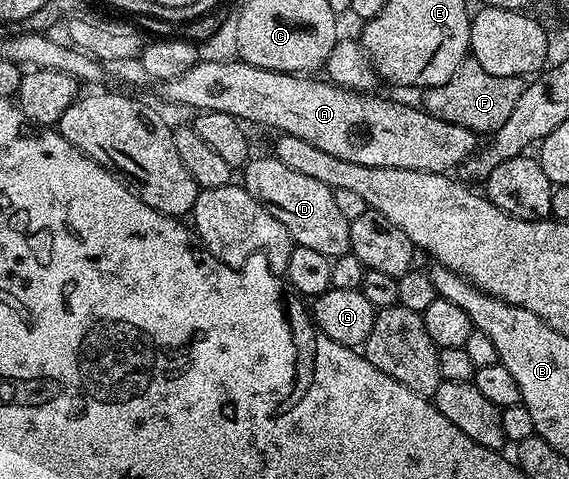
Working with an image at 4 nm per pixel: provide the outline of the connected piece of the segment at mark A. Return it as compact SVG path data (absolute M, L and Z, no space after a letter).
M200 59L182 75L163 82L162 89L165 99L176 105L189 105L192 111L222 111L241 123L249 121L252 125L265 125L268 129L277 129L277 134L306 139L306 143L314 143L318 151L326 151L326 155L334 155L338 159L346 159L346 163L358 163L362 167L409 169L448 175L459 170L460 164L477 152L477 134L466 127L458 127L456 123L446 123L422 107L416 106L415 109L400 101L383 101L380 97L371 97L371 92L345 89L343 85L333 85L327 79L315 81L314 78L312 75L270 71L239 59Z

